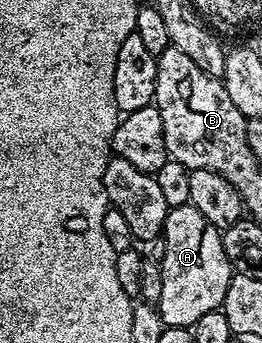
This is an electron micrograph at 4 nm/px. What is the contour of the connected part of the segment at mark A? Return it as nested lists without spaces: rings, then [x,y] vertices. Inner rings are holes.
[[[177,205],[168,210],[163,226],[165,257],[159,264],[161,297],[157,304],[164,327],[192,327],[205,313],[222,308],[233,274],[229,257],[225,257],[220,228],[205,221],[192,205]]]

